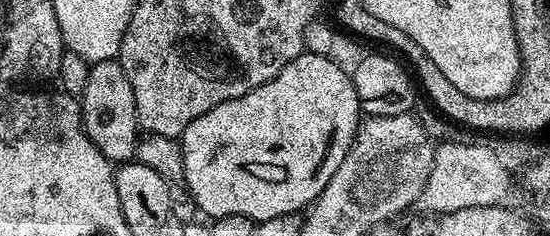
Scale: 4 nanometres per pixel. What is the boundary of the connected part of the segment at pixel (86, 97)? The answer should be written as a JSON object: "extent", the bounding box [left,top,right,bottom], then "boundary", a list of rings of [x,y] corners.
{"extent":[79,59,139,165],"boundary":[[[108,59],[90,66],[87,89],[83,89],[79,102],[81,120],[85,122],[85,136],[97,146],[99,153],[103,153],[103,157],[107,157],[114,165],[132,160],[137,154],[139,138],[135,93],[127,73],[117,59]]]}

